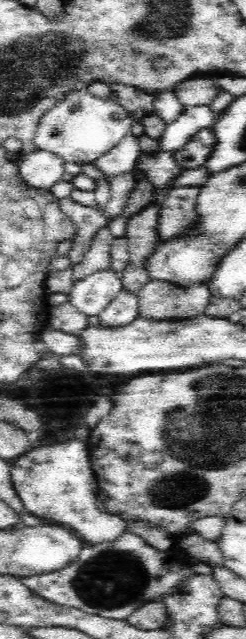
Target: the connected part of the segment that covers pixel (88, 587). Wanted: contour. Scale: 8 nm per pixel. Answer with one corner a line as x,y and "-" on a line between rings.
123,530
116,538
107,541
86,544
80,551
79,557
59,572
47,573
41,577
29,577
21,581
37,596
53,605
78,609
103,619
113,621
129,621
133,613
139,611
147,603
165,602
167,597
181,591
183,583
197,577
200,573
195,570
193,560
188,560
185,550
173,546
169,549
157,549
140,535

